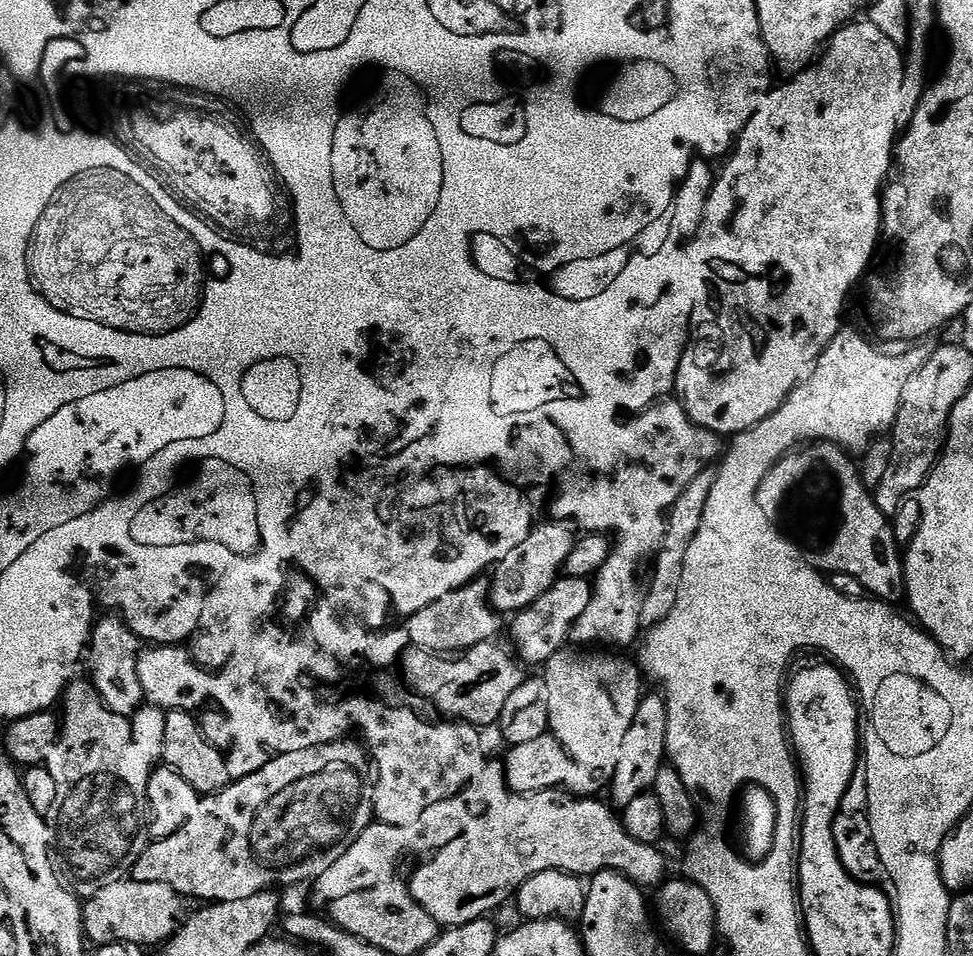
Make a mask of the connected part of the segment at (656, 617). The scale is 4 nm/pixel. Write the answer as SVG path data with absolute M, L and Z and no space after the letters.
M709 466L704 468L691 480L690 485L682 492L665 519L665 532L661 548L654 558L654 580L648 585L640 607L640 623L643 627L652 628L668 616L677 601L677 588L681 584L682 566L686 550L701 525L702 514L705 510L706 499L710 496L716 481L717 469Z

